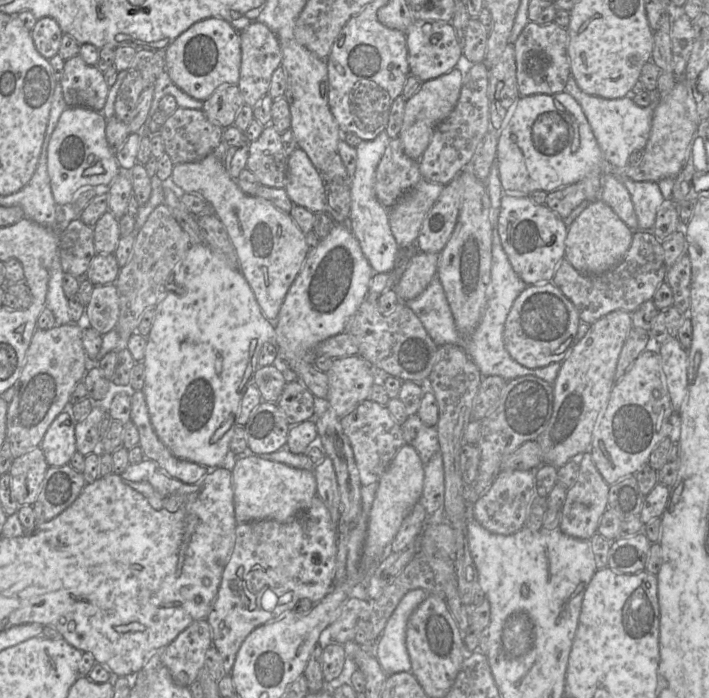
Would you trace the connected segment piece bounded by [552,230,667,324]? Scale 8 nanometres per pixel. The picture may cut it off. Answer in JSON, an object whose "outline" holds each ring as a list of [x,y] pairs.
{"outline":[[[635,230],[627,253],[612,268],[601,273],[583,273],[562,259],[552,282],[573,303],[580,320],[592,324],[612,311],[632,313],[645,301],[653,300],[656,289],[666,281],[666,273],[662,241],[652,231]]]}

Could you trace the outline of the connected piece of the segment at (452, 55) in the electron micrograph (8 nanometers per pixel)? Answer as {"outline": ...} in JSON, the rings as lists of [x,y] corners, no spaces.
{"outline":[[[415,20],[406,31],[410,74],[425,82],[454,69],[463,55],[455,28],[451,22],[439,20]]]}

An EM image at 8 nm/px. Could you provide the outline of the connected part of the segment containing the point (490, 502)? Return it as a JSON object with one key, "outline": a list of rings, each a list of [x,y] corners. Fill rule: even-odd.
{"outline":[[[500,471],[490,488],[472,503],[472,514],[475,520],[490,532],[513,534],[525,527],[528,508],[534,495],[536,495],[535,471]]]}

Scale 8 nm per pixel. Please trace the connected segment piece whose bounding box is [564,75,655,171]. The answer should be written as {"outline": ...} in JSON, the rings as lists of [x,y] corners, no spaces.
{"outline":[[[570,75],[565,92],[570,94],[581,106],[603,154],[604,162],[612,168],[609,171],[623,171],[628,166],[628,158],[634,150],[644,149],[647,144],[655,104],[640,107],[631,98],[605,99],[583,92]]]}

